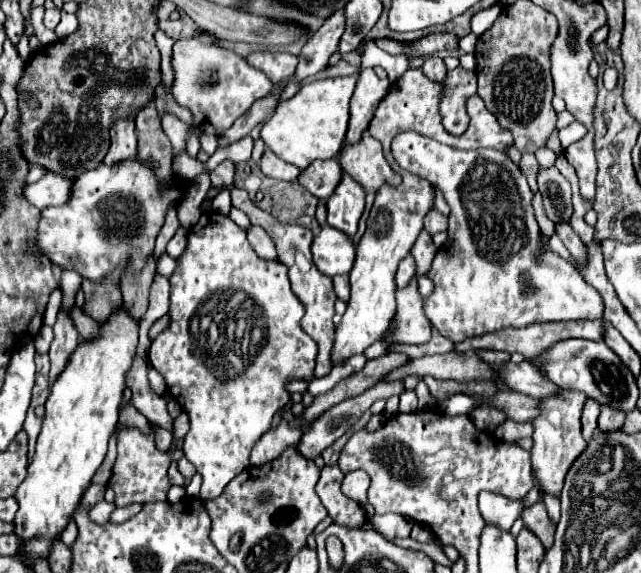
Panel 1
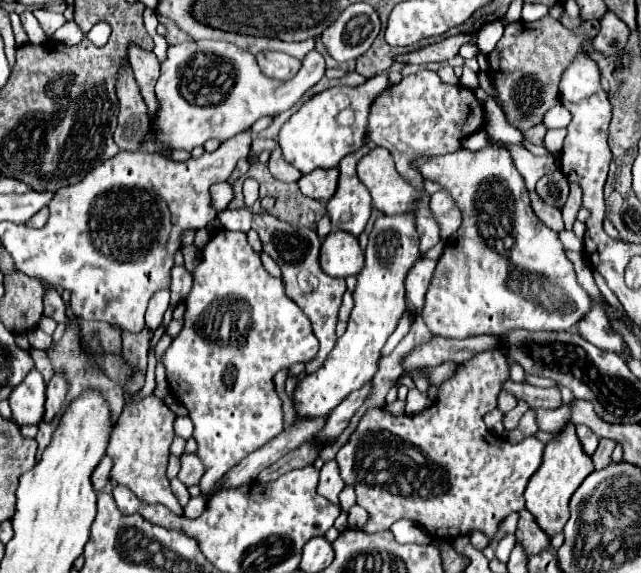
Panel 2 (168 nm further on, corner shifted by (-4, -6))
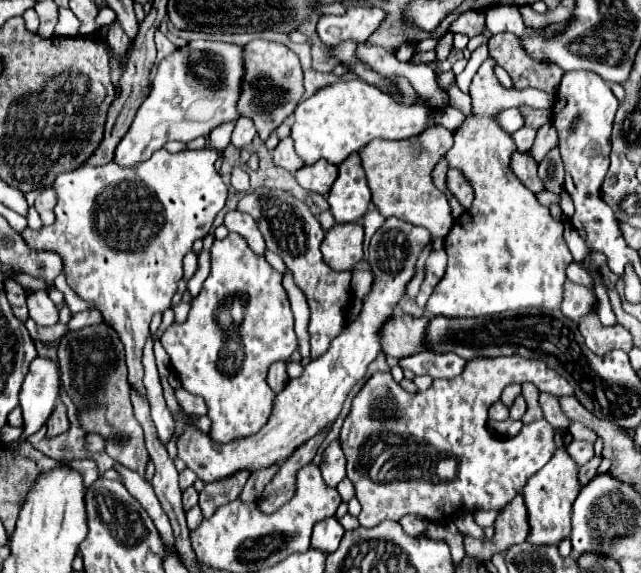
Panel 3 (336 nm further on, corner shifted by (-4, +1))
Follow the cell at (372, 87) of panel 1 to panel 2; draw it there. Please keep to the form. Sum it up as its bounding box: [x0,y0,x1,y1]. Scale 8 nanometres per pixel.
[326,143,372,237]

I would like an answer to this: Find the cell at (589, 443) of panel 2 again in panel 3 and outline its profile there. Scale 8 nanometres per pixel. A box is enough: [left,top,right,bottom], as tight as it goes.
[566,440,594,466]

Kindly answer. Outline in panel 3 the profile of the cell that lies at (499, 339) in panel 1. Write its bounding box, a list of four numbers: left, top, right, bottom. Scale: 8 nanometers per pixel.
[382,314,428,358]

